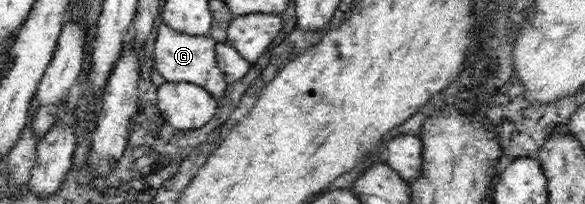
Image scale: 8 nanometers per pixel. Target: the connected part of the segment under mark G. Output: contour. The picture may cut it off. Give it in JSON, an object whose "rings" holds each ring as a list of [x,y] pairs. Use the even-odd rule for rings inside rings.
{"rings":[[[165,22],[159,26],[154,42],[154,67],[167,82],[191,82],[211,93],[222,97],[228,84],[222,70],[216,63],[216,41],[209,35],[190,35],[171,29]]]}

